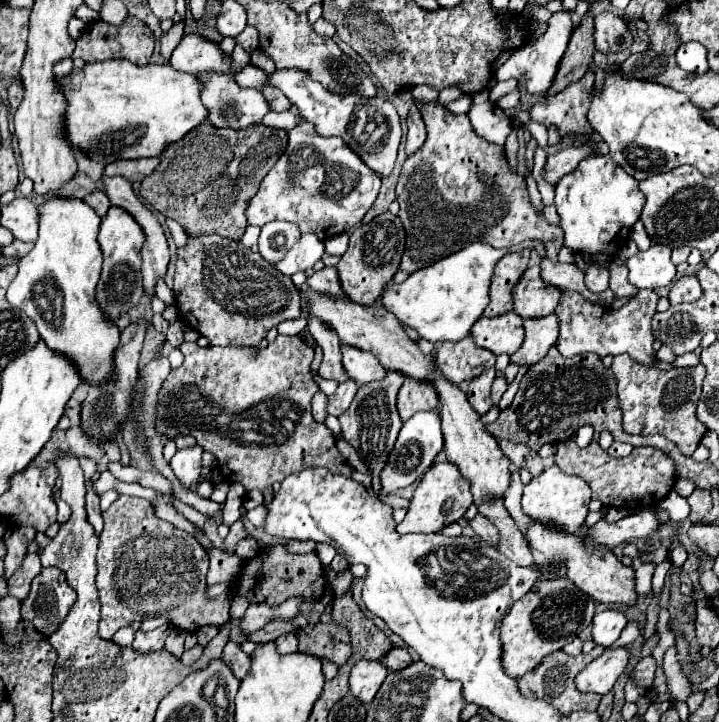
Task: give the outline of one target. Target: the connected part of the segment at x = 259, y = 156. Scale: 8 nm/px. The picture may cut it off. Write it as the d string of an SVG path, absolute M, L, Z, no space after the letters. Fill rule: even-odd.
M200 123L192 133L174 141L160 155L160 165L142 181L140 197L164 217L176 219L188 235L218 233L228 239L242 239L248 219L248 201L256 195L260 181L284 153L286 131L252 125L246 129L214 129Z

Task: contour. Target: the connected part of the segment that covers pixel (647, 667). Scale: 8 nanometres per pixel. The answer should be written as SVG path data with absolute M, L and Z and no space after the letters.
M644 657L636 663L634 667L634 677L640 685L644 687L652 687L652 681L654 681L654 671L656 671L656 661L652 657Z

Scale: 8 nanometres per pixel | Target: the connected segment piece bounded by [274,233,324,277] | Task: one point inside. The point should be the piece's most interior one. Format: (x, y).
(309, 249)

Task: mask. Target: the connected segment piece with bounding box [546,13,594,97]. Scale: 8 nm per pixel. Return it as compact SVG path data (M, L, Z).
M586 13L582 17L582 25L572 33L568 49L558 65L558 73L546 97L560 93L574 81L580 81L588 71L588 65L592 63L592 53L594 53L594 17L592 13Z

